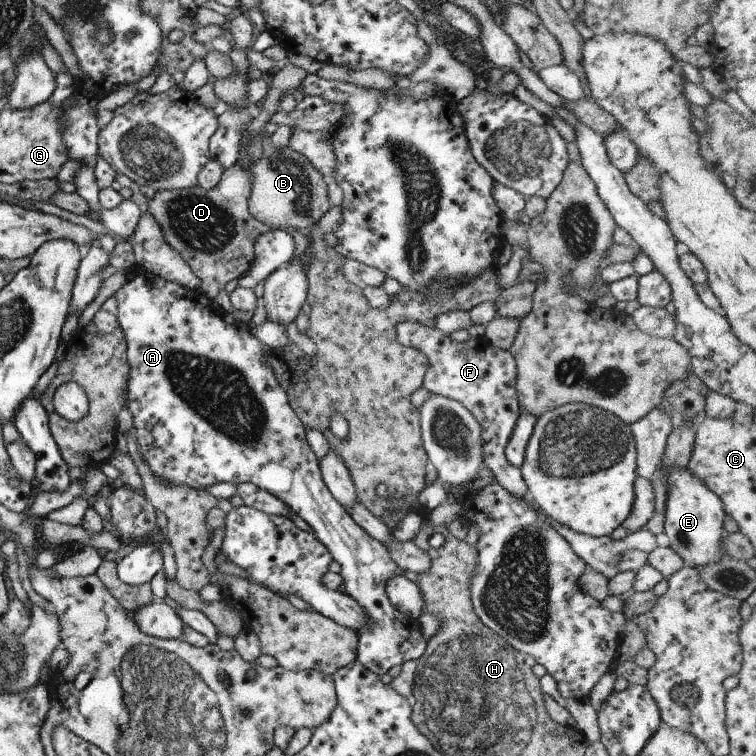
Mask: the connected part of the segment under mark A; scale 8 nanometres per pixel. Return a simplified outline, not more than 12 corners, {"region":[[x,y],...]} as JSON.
{"region":[[135,267],[127,408],[161,483],[251,483],[339,563],[356,660],[421,660],[403,574],[331,496],[267,346]]}

